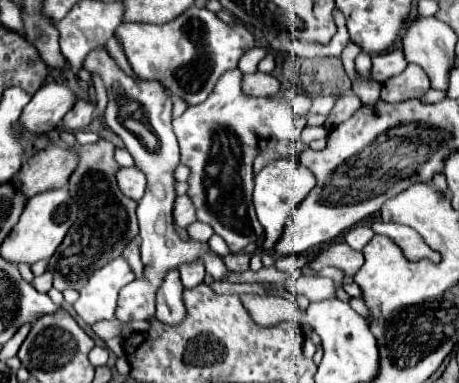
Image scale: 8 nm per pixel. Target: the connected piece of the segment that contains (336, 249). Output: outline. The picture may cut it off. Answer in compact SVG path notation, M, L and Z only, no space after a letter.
M344 242L332 244L328 250L320 252L320 254L310 262L310 266L312 266L314 270L320 270L320 268L324 268L324 266L338 266L338 268L346 270L346 276L354 276L356 270L358 270L362 264L364 264L362 252L350 248L350 246L344 244Z

